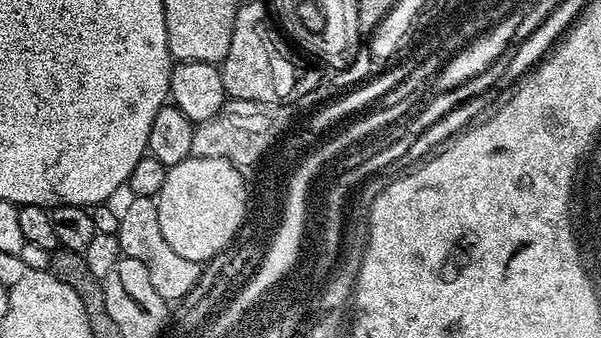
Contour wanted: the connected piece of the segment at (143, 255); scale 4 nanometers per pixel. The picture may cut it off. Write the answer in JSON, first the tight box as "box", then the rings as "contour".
{"box":[122,196,201,302],"contour":[[[138,196],[129,201],[128,216],[126,212],[122,220],[126,232],[128,228],[128,240],[126,236],[126,243],[122,248],[123,255],[138,258],[138,262],[142,262],[146,270],[150,270],[150,286],[154,286],[154,290],[162,294],[165,302],[182,299],[199,282],[201,265],[190,262],[190,258],[182,258],[182,254],[166,246],[166,238],[162,238],[162,230],[158,226],[153,197]]]}

